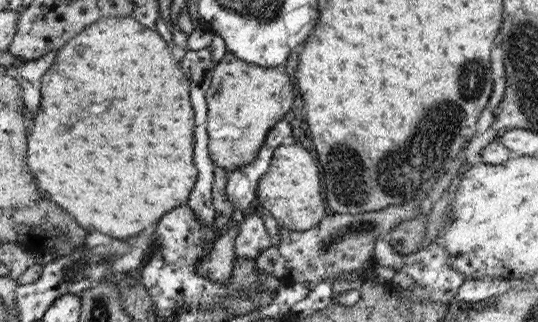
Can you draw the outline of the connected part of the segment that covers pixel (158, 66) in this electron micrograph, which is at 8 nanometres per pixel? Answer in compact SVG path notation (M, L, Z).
M111 16L99 19L97 22L87 27L85 31L81 31L74 36L65 46L62 46L51 66L51 70L41 78L41 106L39 112L35 116L33 122L33 132L31 136L31 172L35 172L34 176L39 176L39 188L43 188L43 196L47 196L49 200L57 202L59 206L67 208L67 212L71 212L71 216L75 216L75 220L85 228L97 230L101 234L109 234L114 239L125 239L135 236L137 232L145 230L147 226L159 222L167 212L171 212L173 208L185 205L189 192L195 186L195 178L197 178L197 168L193 162L193 128L195 128L195 120L193 120L193 106L189 100L189 80L187 76L181 72L179 60L173 58L171 48L167 46L167 40L161 38L161 35L154 28L150 29L132 16Z

